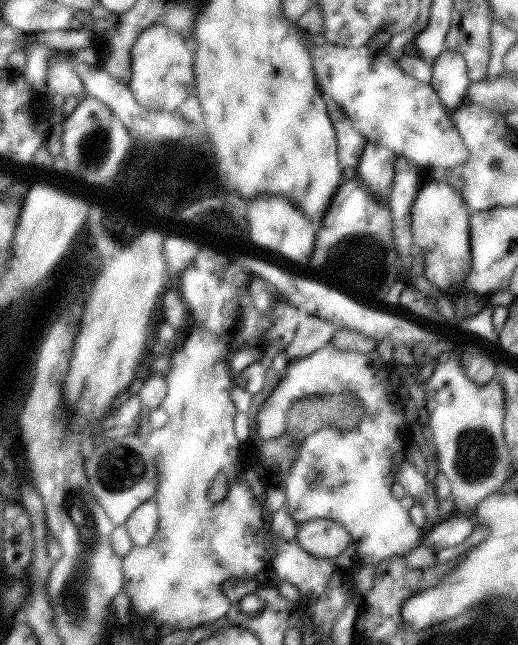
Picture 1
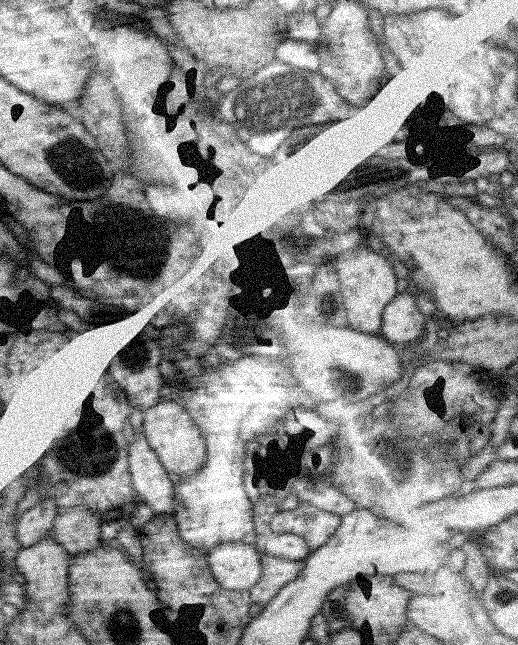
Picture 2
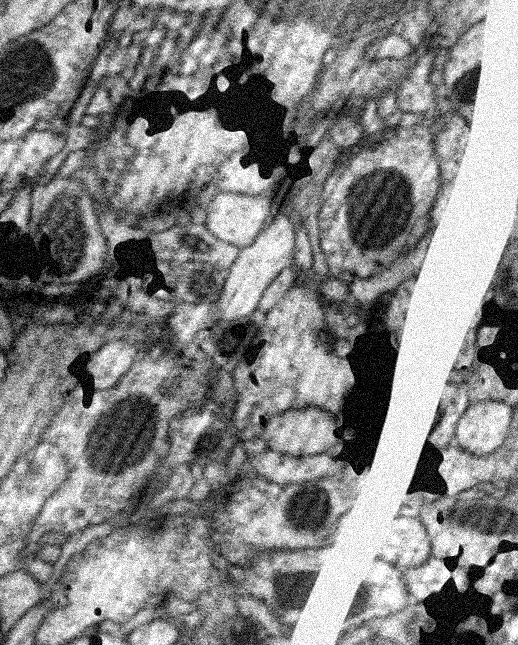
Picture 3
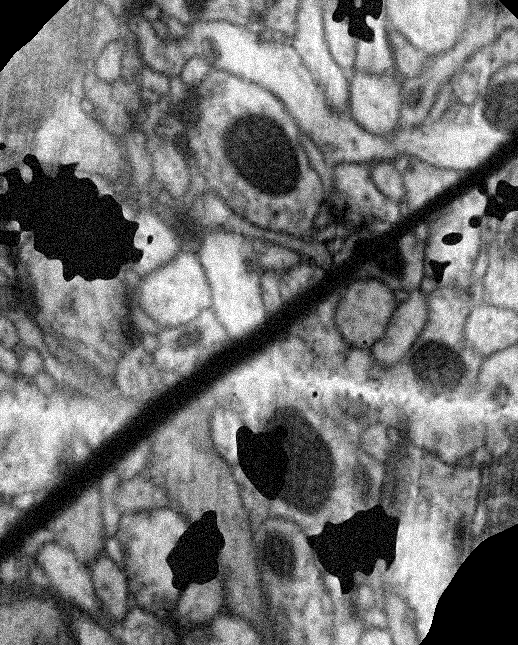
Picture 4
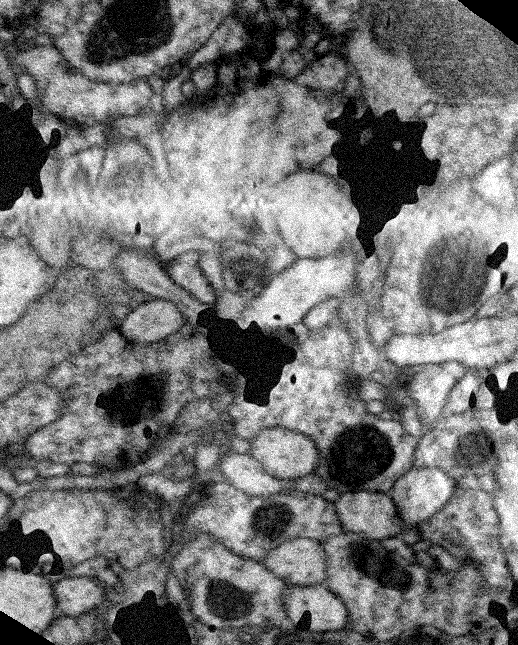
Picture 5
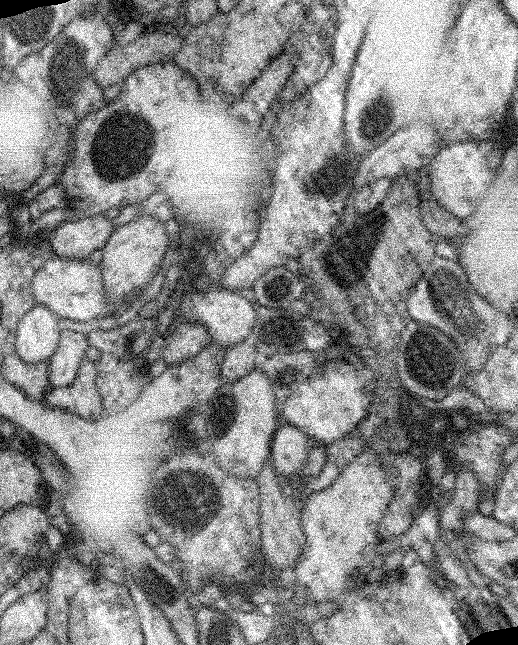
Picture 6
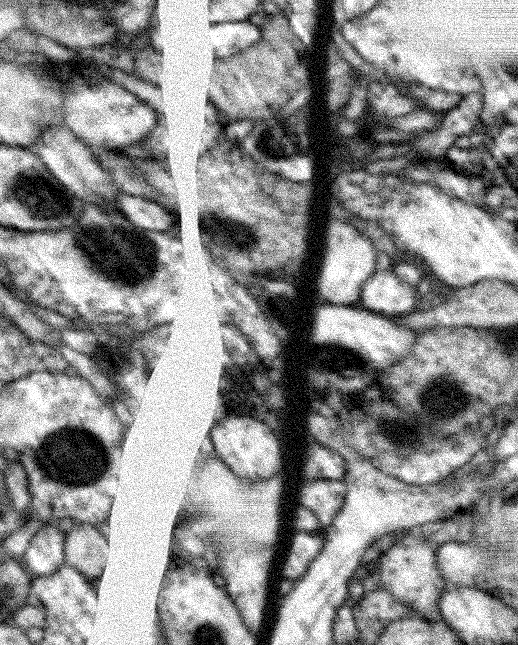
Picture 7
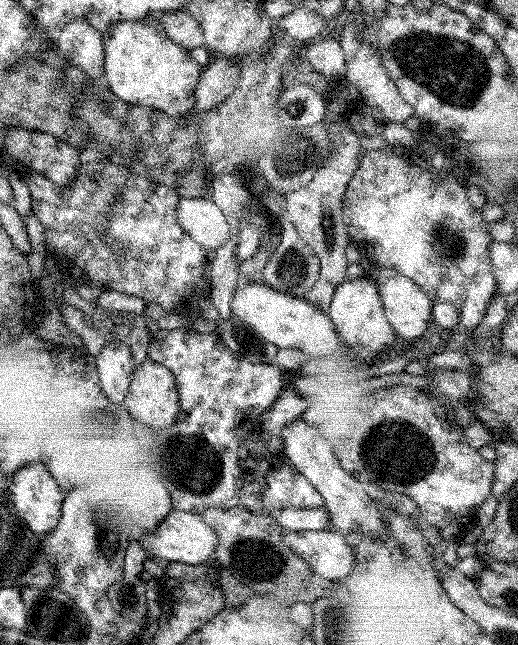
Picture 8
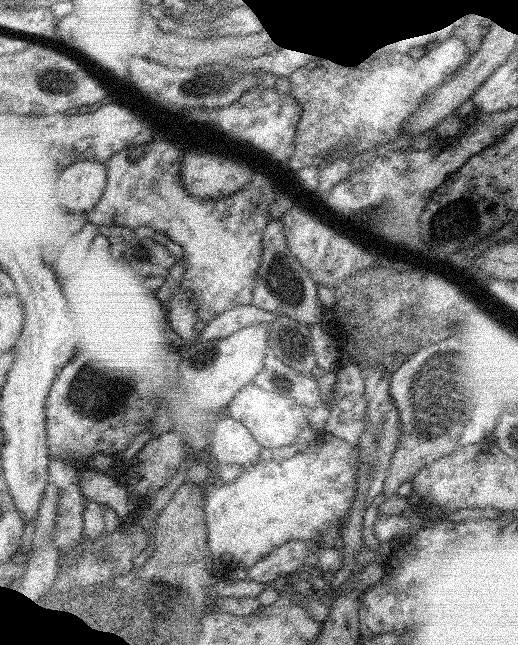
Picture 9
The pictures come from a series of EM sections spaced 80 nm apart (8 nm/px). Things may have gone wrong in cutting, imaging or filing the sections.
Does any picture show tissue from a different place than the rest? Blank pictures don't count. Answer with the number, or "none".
1

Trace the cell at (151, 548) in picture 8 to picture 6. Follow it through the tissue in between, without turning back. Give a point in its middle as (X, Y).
(37, 337)

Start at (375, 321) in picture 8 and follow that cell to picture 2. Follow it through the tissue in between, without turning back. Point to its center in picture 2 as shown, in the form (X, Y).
(369, 283)

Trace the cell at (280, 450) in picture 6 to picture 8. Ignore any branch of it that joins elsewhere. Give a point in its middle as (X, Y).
(409, 310)

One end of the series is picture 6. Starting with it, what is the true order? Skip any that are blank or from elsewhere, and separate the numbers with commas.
6, 7, 2, 9, 4, 3, 5, 8

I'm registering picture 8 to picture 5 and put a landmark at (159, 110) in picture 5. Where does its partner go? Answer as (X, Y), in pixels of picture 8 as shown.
(394, 137)

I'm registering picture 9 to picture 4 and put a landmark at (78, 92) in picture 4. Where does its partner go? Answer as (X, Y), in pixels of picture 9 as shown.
(136, 573)

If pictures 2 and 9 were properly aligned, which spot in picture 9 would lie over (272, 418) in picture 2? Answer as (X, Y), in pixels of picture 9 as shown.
(202, 276)

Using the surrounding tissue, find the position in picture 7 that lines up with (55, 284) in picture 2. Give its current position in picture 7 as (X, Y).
(45, 320)

